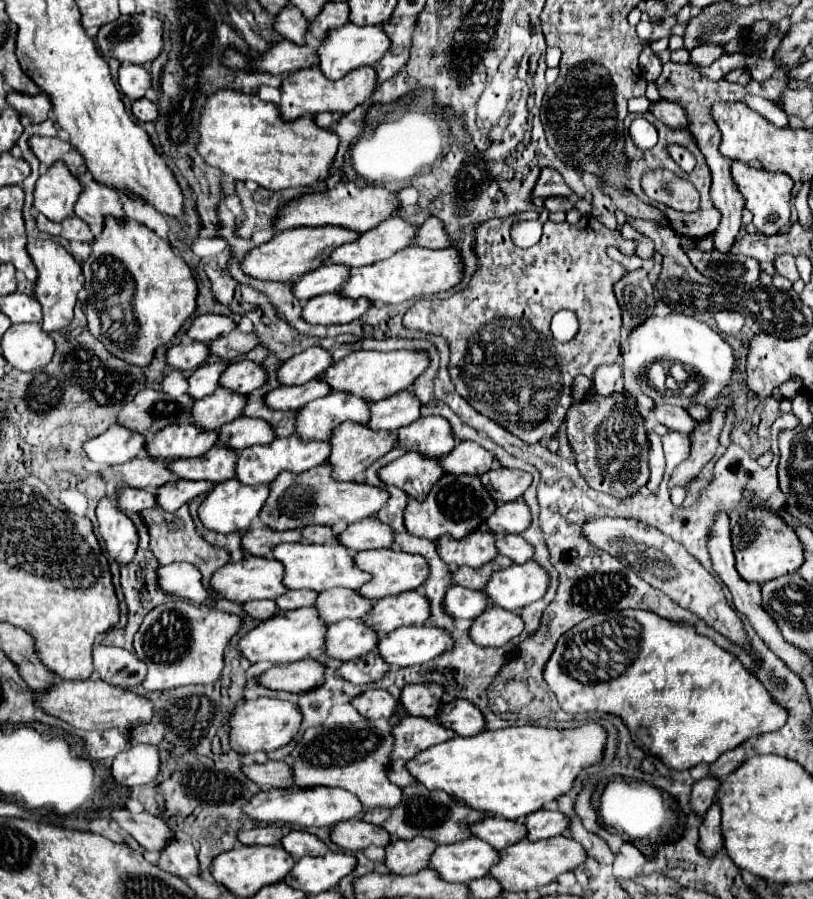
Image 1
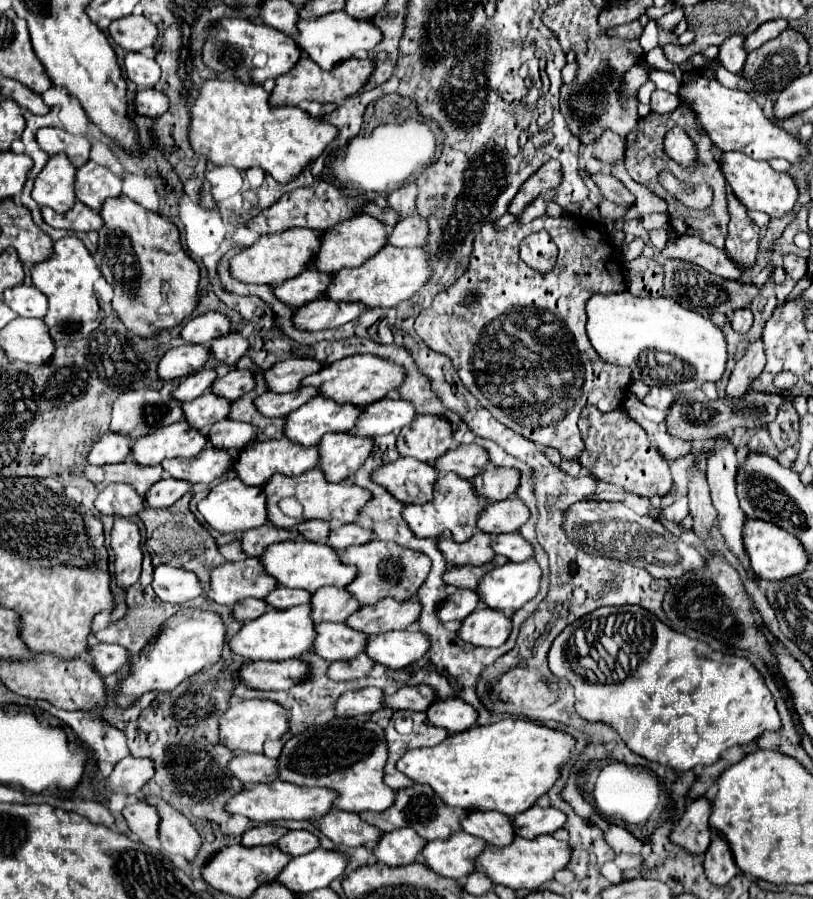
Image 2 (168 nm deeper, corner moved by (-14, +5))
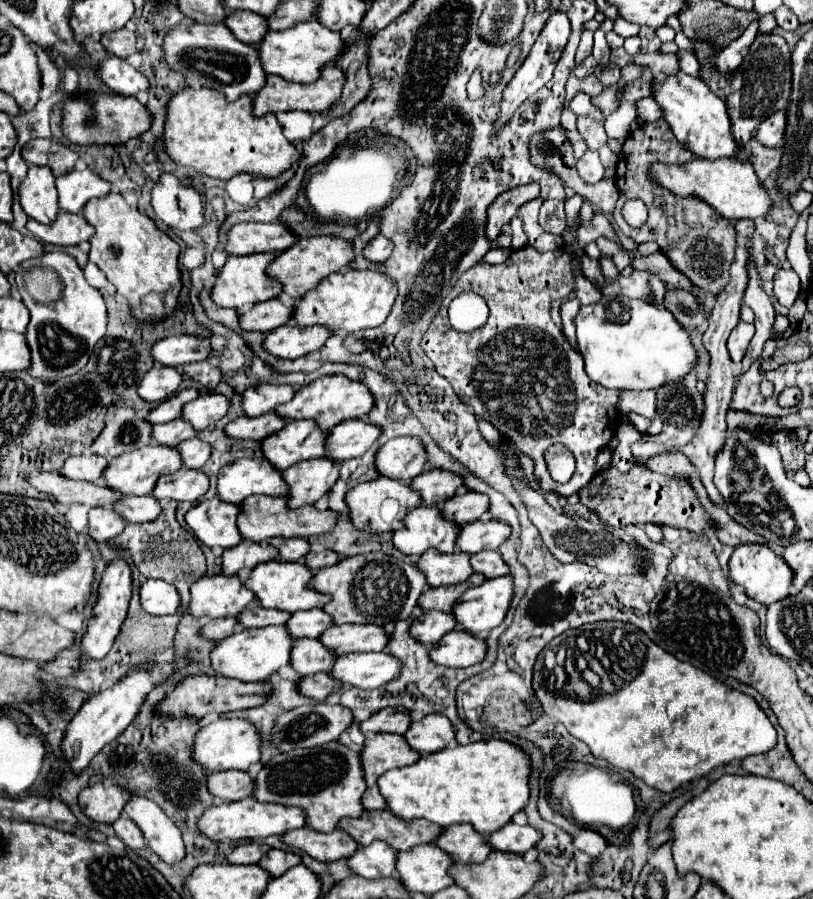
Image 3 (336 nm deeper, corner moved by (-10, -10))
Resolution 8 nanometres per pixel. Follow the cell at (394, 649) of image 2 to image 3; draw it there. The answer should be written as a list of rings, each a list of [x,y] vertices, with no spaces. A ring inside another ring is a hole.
[[[360,652],[338,656],[330,674],[344,686],[372,690],[396,678],[400,668],[402,664],[388,652]]]

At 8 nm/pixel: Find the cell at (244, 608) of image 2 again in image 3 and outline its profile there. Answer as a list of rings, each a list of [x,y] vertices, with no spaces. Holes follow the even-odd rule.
[[[220,618],[220,620],[210,620],[208,624],[200,626],[198,634],[204,636],[206,640],[222,640],[230,636],[236,630],[236,618]]]

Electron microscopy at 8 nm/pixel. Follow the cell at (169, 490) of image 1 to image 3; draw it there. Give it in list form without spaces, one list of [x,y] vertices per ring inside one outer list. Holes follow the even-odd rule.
[[[126,496],[114,504],[114,510],[130,524],[152,522],[160,514],[160,504],[154,496]]]

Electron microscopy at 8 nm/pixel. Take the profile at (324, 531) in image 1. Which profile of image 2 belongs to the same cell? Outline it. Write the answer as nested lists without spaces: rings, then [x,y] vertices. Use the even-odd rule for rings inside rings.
[[[304,521],[296,529],[300,531],[300,535],[304,535],[310,541],[326,543],[328,541],[328,533],[330,533],[330,523],[328,521]]]

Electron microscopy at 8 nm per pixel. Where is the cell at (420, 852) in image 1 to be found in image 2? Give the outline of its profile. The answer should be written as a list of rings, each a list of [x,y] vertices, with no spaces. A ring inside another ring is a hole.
[[[396,829],[392,833],[384,833],[374,847],[374,855],[388,867],[400,867],[418,861],[424,845],[426,841],[414,829]]]

